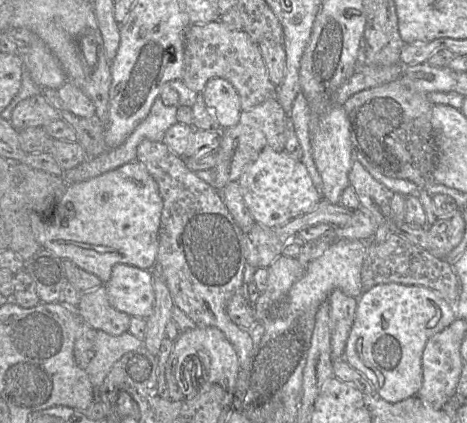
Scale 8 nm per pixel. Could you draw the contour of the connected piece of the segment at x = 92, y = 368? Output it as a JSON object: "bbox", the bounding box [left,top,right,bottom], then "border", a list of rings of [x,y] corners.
{"bbox":[85,331,143,400],"border":[[[96,331],[94,356],[85,369],[95,390],[95,400],[98,400],[98,391],[114,363],[124,354],[136,350],[142,345],[143,340],[128,331],[120,335]]]}

